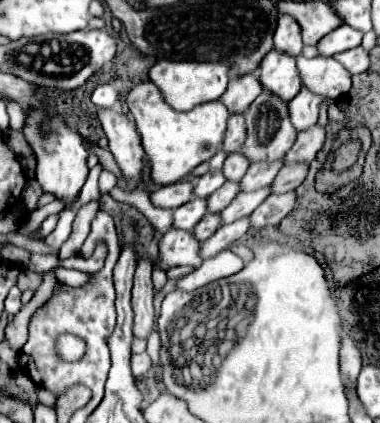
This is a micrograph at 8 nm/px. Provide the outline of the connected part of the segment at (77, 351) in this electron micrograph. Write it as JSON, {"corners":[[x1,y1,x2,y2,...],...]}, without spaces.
{"corners":[[63,334,57,340,57,354,63,362,73,362,83,358,83,350,85,350,85,344,77,336]]}

